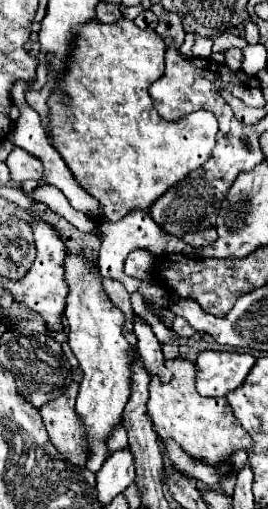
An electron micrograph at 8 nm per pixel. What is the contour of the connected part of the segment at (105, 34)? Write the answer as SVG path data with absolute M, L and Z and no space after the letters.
M129 19L115 23L87 21L73 29L73 49L69 51L69 63L59 79L59 91L69 97L69 103L59 99L59 93L51 93L49 107L49 141L59 151L75 181L93 195L103 215L109 221L119 221L129 209L149 209L153 199L159 199L173 183L185 179L189 171L195 171L205 163L215 147L217 119L213 113L187 115L177 123L165 121L153 107L147 89L165 71L165 43L155 31L143 31Z

